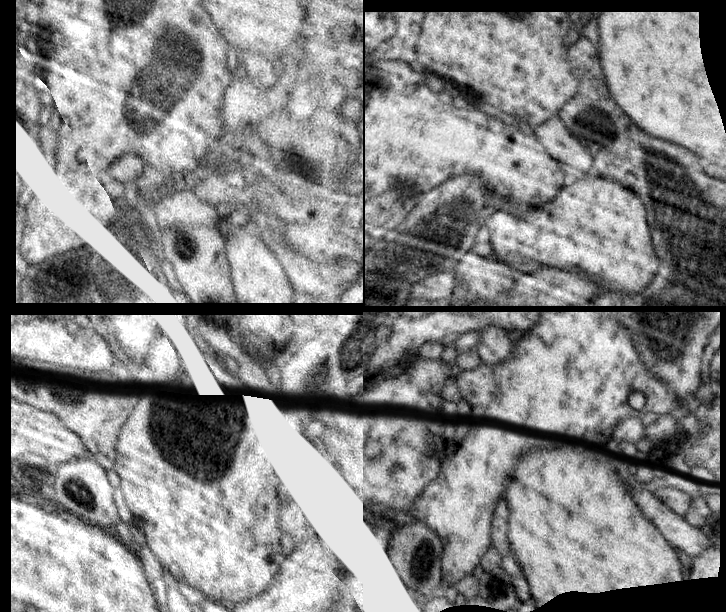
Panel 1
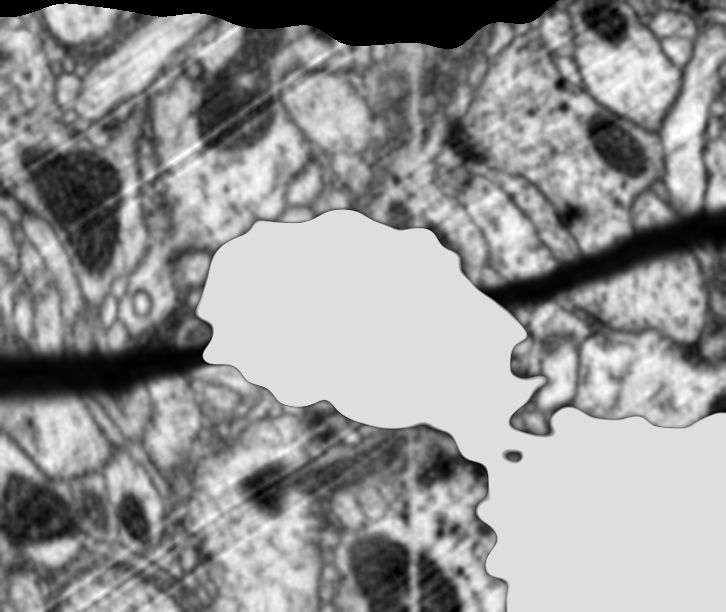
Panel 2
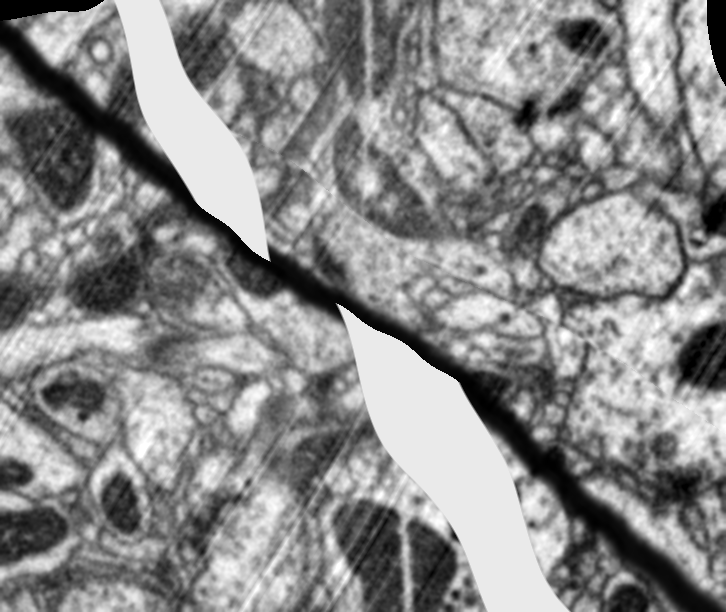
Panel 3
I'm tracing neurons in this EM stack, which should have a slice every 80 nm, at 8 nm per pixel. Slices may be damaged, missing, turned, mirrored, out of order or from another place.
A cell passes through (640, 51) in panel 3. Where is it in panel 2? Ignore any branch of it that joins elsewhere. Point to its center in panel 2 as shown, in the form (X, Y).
(688, 179)

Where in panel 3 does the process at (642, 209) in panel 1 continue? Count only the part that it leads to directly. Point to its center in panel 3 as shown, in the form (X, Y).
(611, 248)

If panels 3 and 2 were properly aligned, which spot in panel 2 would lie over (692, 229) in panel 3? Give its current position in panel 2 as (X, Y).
(714, 263)

